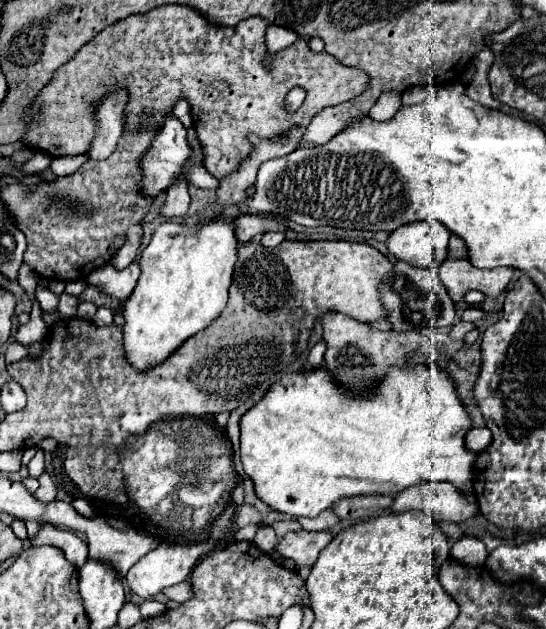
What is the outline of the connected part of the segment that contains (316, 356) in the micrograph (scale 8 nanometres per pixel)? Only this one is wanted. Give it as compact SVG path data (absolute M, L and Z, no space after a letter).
M324 340L316 342L316 346L312 346L310 354L308 354L308 368L316 368L322 364L322 358L324 358L324 352L326 352L326 344Z

